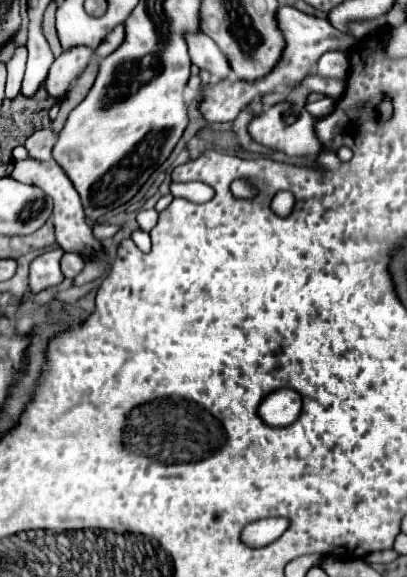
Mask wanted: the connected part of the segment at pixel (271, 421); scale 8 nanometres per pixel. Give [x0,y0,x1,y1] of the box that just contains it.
[259,390,301,428]

